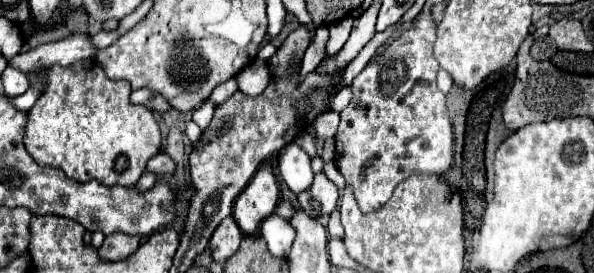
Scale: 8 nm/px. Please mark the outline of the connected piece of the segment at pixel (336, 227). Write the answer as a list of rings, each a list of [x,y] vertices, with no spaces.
[[[334,209],[334,211],[330,213],[328,233],[330,233],[330,237],[342,237],[342,235],[344,235],[344,229],[342,229],[342,223],[340,223],[340,211],[338,211],[338,209]]]

